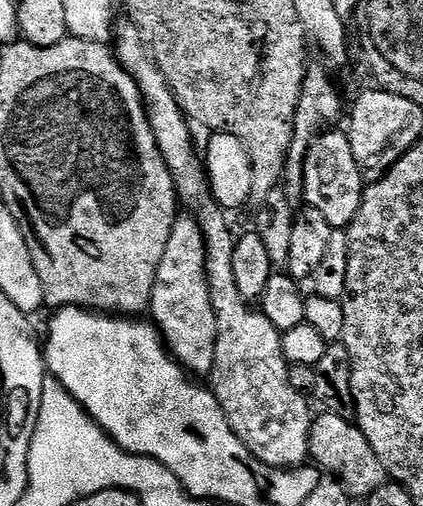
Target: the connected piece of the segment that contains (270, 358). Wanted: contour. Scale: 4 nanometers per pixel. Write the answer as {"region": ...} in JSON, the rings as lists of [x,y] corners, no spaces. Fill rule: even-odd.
{"region":[[[122,21],[116,24],[115,43],[116,39],[115,58],[141,90],[159,153],[163,153],[163,161],[177,190],[178,204],[189,210],[186,212],[203,233],[205,276],[217,322],[215,361],[207,376],[208,386],[219,401],[231,429],[258,461],[280,469],[300,467],[309,459],[310,400],[291,385],[291,364],[283,357],[282,332],[277,331],[265,314],[239,293],[239,285],[235,285],[231,265],[237,239],[229,224],[230,216],[215,201],[202,156],[193,148],[194,128],[154,61],[144,35],[135,24]]]}

